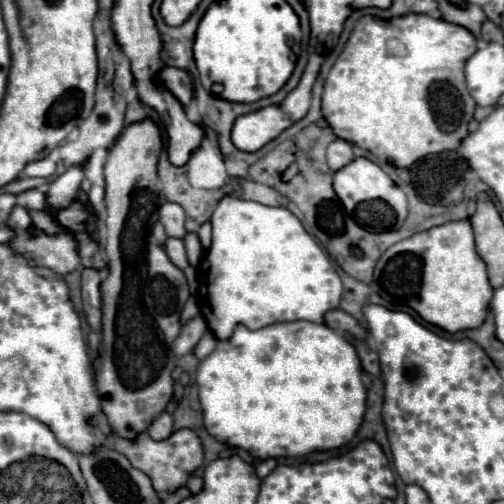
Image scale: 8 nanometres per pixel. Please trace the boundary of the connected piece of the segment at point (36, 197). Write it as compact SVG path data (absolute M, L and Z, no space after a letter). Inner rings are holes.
M35 189L25 191L25 193L23 193L23 203L25 203L25 205L33 205L35 209L43 209L43 205L45 205L45 195L43 195L41 191L35 191Z

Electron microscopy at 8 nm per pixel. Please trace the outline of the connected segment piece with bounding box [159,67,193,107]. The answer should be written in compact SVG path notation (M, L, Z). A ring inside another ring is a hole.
M165 67L159 75L163 79L163 85L179 99L179 103L183 107L187 107L191 103L193 91L191 91L191 79L185 71L175 69L175 67Z

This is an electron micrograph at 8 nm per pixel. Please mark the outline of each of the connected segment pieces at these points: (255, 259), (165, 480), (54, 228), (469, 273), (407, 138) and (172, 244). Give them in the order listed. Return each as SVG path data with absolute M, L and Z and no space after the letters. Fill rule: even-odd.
M223 197L217 205L217 209L213 211L213 217L211 217L211 225L213 225L213 243L209 247L209 251L205 253L201 265L199 265L199 273L203 277L203 283L201 283L201 289L199 289L199 295L197 295L197 301L199 301L199 309L203 311L203 317L209 325L209 329L213 331L213 335L217 339L229 339L233 329L237 325L245 325L247 329L261 329L261 327L267 327L271 323L279 323L279 321L299 321L299 319L305 319L305 321L311 321L311 323L323 323L323 315L329 311L329 309L337 309L339 307L339 301L341 301L341 293L343 293L343 287L341 287L341 279L333 267L333 261L331 257L317 245L317 241L303 229L301 221L285 207L267 207L267 205L261 205L261 203L255 203L255 201L245 201L245 199L235 199L235 197Z
M177 429L163 441L155 441L147 433L139 433L135 439L123 439L109 431L107 437L113 441L115 449L121 455L127 455L129 463L135 469L143 471L151 479L157 493L175 493L179 487L185 487L195 469L203 465L203 445L197 433L191 429Z
M27 209L31 213L31 219L35 223L37 229L41 229L45 235L59 235L59 233L65 233L65 229L59 225L57 219L53 219L49 213L45 211L33 211L33 209Z
M467 219L431 227L391 245L375 265L371 287L385 301L403 301L423 321L447 333L477 329L485 321L489 303L493 299L487 267L475 251L473 227Z
M407 15L403 19L391 19L391 21L363 17L357 23L355 31L351 33L343 55L337 59L337 63L327 75L323 97L321 97L323 117L337 139L359 145L379 155L381 161L385 163L389 161L393 167L411 167L415 161L419 161L425 155L455 149L469 135L467 125L473 119L473 111L475 111L475 103L465 87L465 73L463 73L467 59L475 51L477 51L475 37L467 29L453 23L445 23L443 19L431 19L427 15ZM441 79L455 81L455 87L461 87L465 99L463 119L457 123L457 129L451 133L439 129L439 125L433 121L427 101L429 85Z
M167 239L165 241L165 251L169 255L169 259L179 267L183 269L183 273L187 275L189 283L195 283L195 269L187 263L187 255L185 255L185 245L183 245L183 239Z

